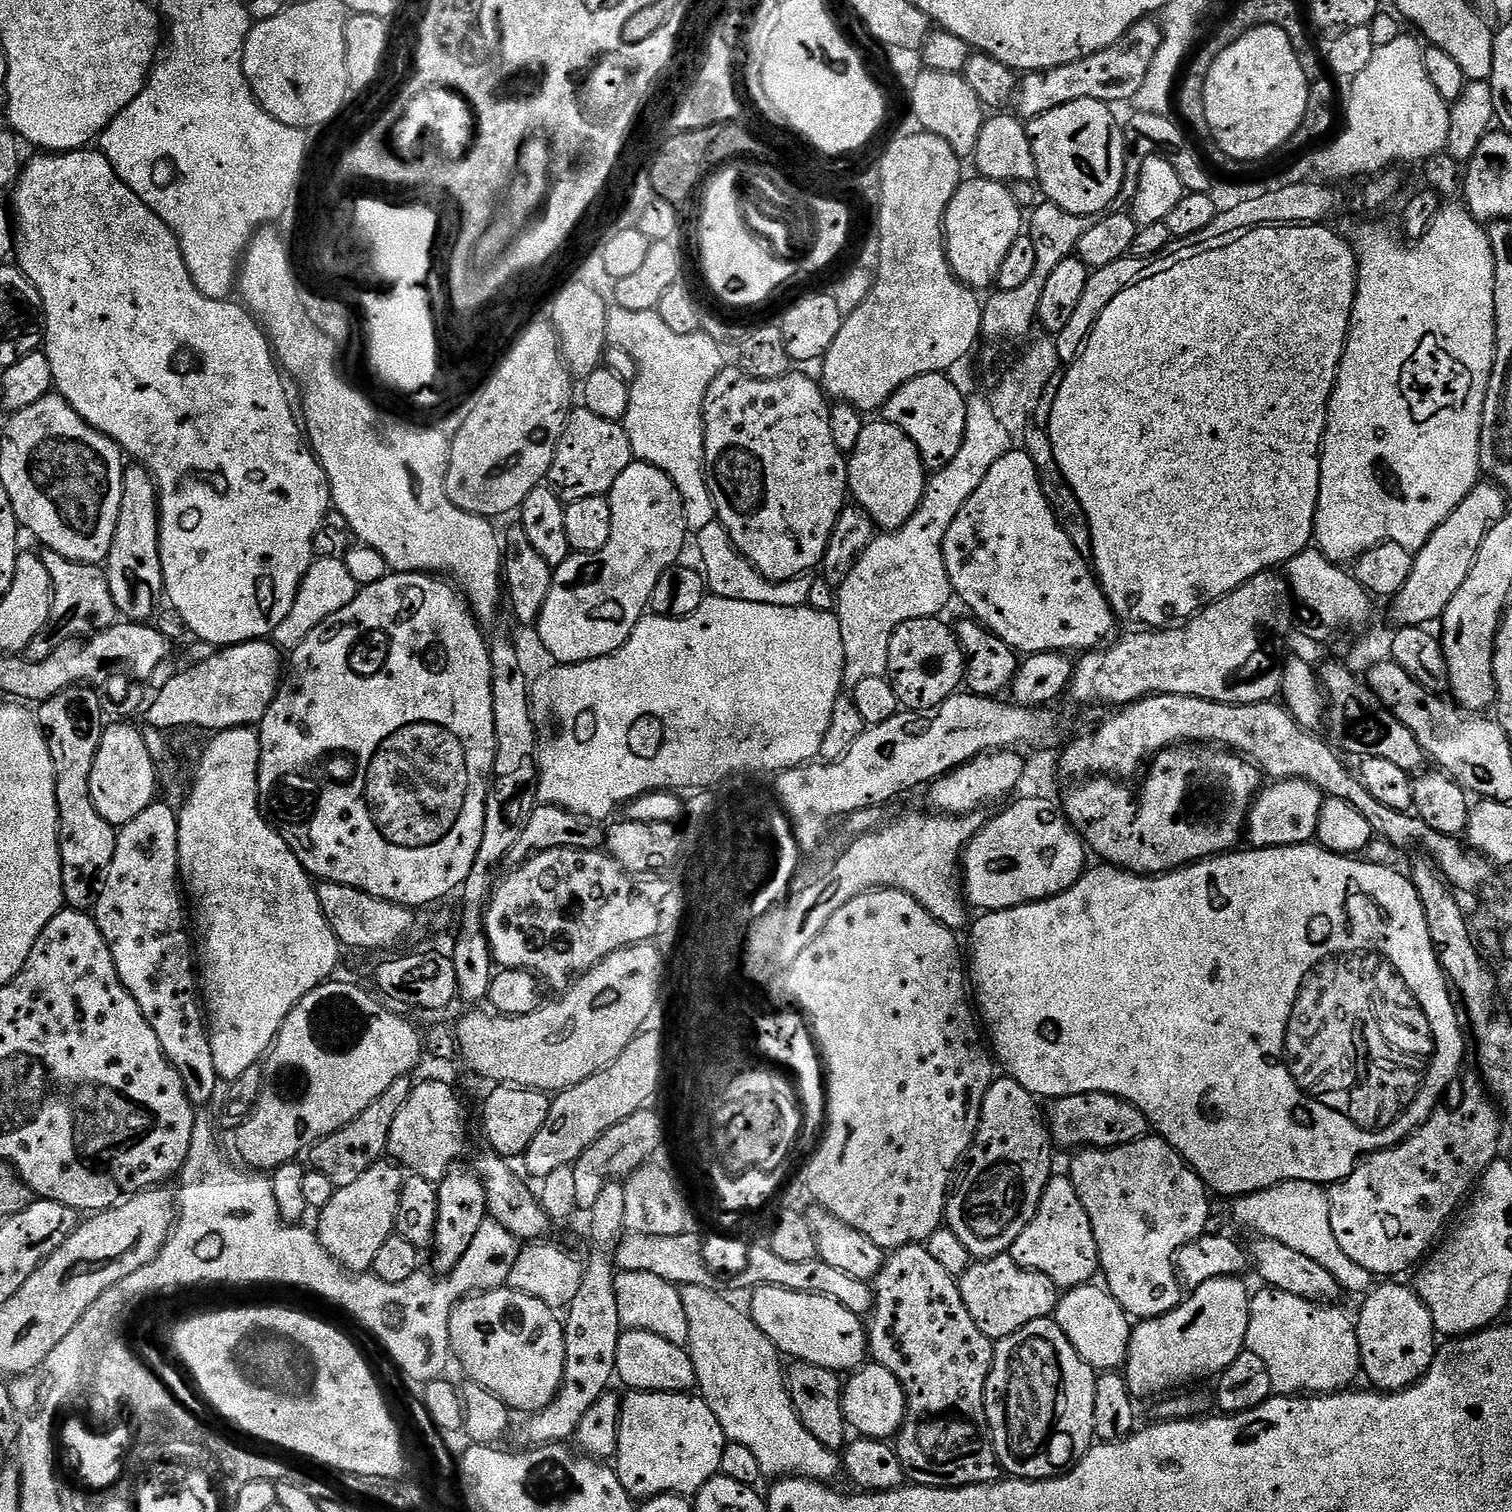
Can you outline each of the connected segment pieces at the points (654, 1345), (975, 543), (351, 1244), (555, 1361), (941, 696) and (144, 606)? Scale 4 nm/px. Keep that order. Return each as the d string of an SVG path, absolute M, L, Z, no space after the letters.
M645 1329L621 1331L616 1355L616 1376L625 1384L625 1389L637 1392L686 1392L691 1393L697 1387L694 1366L687 1351L658 1333L647 1332Z
M1019 450L1007 452L1002 454L1002 458L998 458L998 462L994 462L994 466L990 466L990 474L986 474L982 486L978 486L978 490L974 490L974 494L970 494L966 506L962 506L962 510L958 510L958 518L954 518L954 522L950 522L950 530L946 530L944 561L946 562L946 570L952 583L955 599L957 601L961 600L973 612L969 613L981 625L1001 639L1006 646L1012 648L1017 654L1031 654L1033 652L1083 654L1099 649L1109 639L1107 636L1112 632L1112 620L1114 621L1112 607L1108 605L1108 600L1104 597L1104 591L1100 589L1100 581L1097 580L1096 573L1091 563L1086 559L1085 553L1083 556L1076 549L1075 542L1068 537L1067 530L1060 525L1060 520L1056 517L1056 512L1052 509L1052 504L1048 501L1043 486L1040 485L1040 472L1036 469L1036 464L1032 461L1032 456L1028 452L1019 452Z
M395 1163L371 1164L354 1182L339 1185L334 1198L319 1209L320 1225L315 1225L314 1231L320 1237L320 1244L341 1268L352 1274L364 1274L371 1269L378 1249L396 1231L398 1202L405 1179L405 1169Z
M507 1286L490 1288L483 1292L466 1296L457 1304L455 1310L450 1314L450 1346L452 1347L451 1355L454 1357L455 1363L457 1360L464 1367L464 1372L468 1375L467 1379L471 1383L482 1386L486 1391L493 1392L513 1413L524 1412L523 1414L531 1414L533 1412L541 1412L554 1400L562 1386L564 1363L566 1362L566 1346L564 1345L564 1326L561 1317L550 1306L539 1301L538 1298L528 1297L526 1293L517 1292Z
M935 616L911 620L898 626L898 630L894 630L894 638L890 638L887 679L892 681L892 689L901 709L910 712L931 712L942 706L946 698L961 691L965 683L965 656L956 636L956 629L951 623L943 624L942 621L943 619Z
M143 466L125 467L122 478L122 510L106 561L110 594L117 613L128 622L148 622L158 611L156 603L165 595L160 561L160 494L156 480Z

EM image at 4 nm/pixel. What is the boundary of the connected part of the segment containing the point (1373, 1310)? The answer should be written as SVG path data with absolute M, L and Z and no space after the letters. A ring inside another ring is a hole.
M1380 1282L1375 1285L1373 1291L1363 1297L1364 1305L1360 1308L1360 1320L1355 1321L1358 1334L1358 1346L1360 1347L1360 1367L1363 1375L1368 1375L1368 1380L1373 1389L1381 1393L1400 1392L1411 1384L1417 1384L1428 1372L1432 1360L1438 1351L1438 1333L1432 1315L1422 1298L1417 1294L1415 1287L1400 1282Z

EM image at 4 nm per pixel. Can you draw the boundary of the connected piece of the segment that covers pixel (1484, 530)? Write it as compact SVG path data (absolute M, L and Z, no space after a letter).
M1477 482L1470 494L1466 494L1466 498L1462 498L1462 502L1452 511L1450 518L1446 518L1446 522L1430 534L1425 544L1419 545L1412 561L1412 572L1406 578L1406 586L1402 586L1400 593L1390 600L1392 620L1396 626L1428 626L1431 620L1439 621L1443 617L1446 606L1450 606L1450 598L1458 594L1462 582L1466 582L1466 574L1470 574L1470 566L1474 566L1474 558L1478 558L1482 538L1486 538L1489 530L1504 517L1504 503L1506 497L1501 488L1491 482Z

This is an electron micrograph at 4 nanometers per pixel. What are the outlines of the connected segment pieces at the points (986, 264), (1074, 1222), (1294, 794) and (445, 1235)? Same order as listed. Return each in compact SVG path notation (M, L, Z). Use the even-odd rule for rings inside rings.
M965 179L956 189L954 198L950 198L950 206L944 215L944 246L948 249L948 264L961 284L973 289L991 289L998 278L998 270L1002 270L1002 262L1010 246L1022 235L1026 228L1026 216L1020 213L1020 204L1012 197L1013 189L999 180Z
M1053 1175L1040 1199L1040 1210L1012 1243L1010 1255L1018 1266L1046 1274L1057 1288L1067 1290L1095 1281L1100 1272L1100 1251L1086 1214L1067 1175Z
M1277 780L1253 799L1246 817L1246 840L1252 848L1282 850L1291 844L1306 844L1315 837L1324 793L1305 780Z
M453 1170L439 1181L436 1190L438 1214L430 1255L433 1264L431 1267L440 1274L447 1274L454 1270L462 1254L470 1250L470 1242L474 1242L474 1234L478 1234L478 1226L482 1226L482 1222L488 1216L488 1195L484 1189L484 1181L475 1171L472 1172Z

